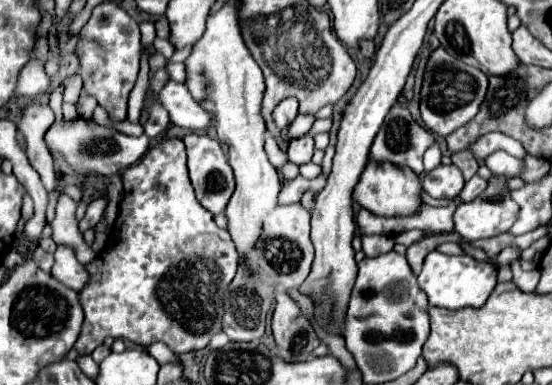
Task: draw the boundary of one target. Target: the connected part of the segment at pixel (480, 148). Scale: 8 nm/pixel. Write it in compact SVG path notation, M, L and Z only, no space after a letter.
M492 132L492 134L486 134L486 136L478 138L472 144L470 150L478 160L484 160L488 154L492 154L496 150L504 150L504 152L516 156L516 158L524 158L526 156L526 150L518 140L514 140L514 138L506 136L506 134L500 134L500 132Z

